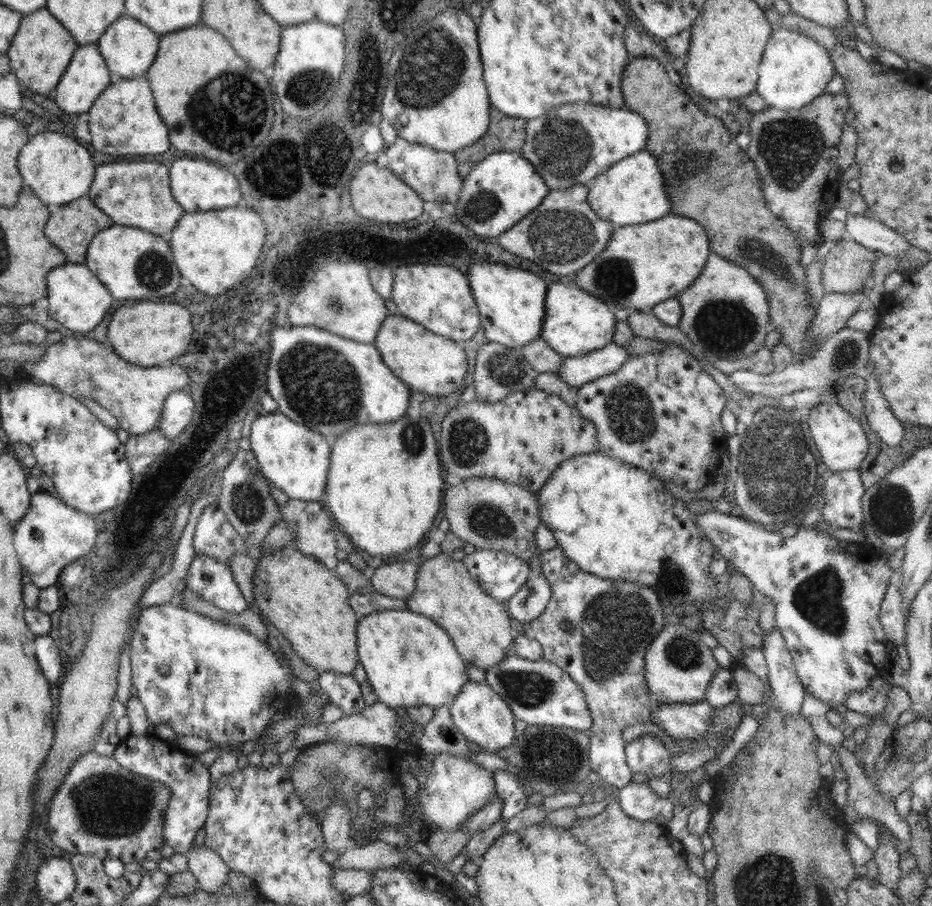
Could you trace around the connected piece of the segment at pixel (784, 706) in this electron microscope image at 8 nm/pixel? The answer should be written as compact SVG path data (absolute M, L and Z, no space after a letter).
M776 626L770 634L763 636L762 649L769 670L768 679L774 706L778 706L785 719L800 715L807 693L800 683L784 637Z

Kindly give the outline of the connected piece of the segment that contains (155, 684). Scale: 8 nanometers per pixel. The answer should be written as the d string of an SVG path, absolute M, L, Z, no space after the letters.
M174 601L168 604L159 604L158 606L145 608L140 612L134 626L135 628L132 631L131 642L129 644L132 685L136 688L137 698L145 706L148 720L155 726L164 724L164 726L170 726L178 736L198 736L198 738L210 740L214 746L228 744L233 748L236 744L240 744L240 742L244 743L248 742L248 740L259 738L263 730L286 708L286 704L288 704L286 698L293 692L292 685L294 680L293 670L290 667L289 661L278 657L271 649L268 649L268 644L261 641L252 633L246 632L242 627L232 626L232 624L207 618L202 614L180 607Z

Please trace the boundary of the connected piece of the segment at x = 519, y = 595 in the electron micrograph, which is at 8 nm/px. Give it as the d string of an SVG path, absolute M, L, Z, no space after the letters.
M541 575L528 580L522 588L504 603L510 618L517 623L530 623L536 620L552 598L552 589Z

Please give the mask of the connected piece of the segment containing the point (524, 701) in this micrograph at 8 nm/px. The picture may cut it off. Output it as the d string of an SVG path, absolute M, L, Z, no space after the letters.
M512 652L486 670L486 684L508 703L514 716L528 725L552 725L589 732L593 720L584 693L559 666L547 660L526 660Z

